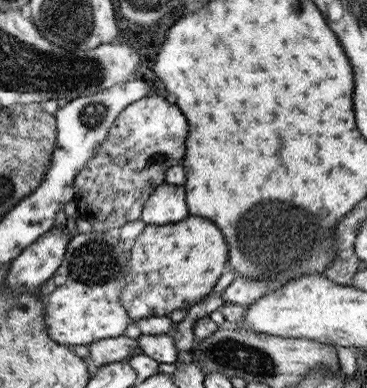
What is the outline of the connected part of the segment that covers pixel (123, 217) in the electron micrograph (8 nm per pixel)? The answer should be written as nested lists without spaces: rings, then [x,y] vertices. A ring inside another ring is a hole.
[[[143,97],[121,113],[110,129],[101,151],[88,161],[88,167],[77,176],[75,201],[81,201],[81,207],[87,205],[86,211],[97,219],[99,224],[103,223],[110,232],[116,232],[122,225],[139,220],[149,197],[160,185],[165,184],[168,170],[183,159],[185,139],[187,139],[187,119],[179,111],[179,107],[169,105],[161,97]]]

